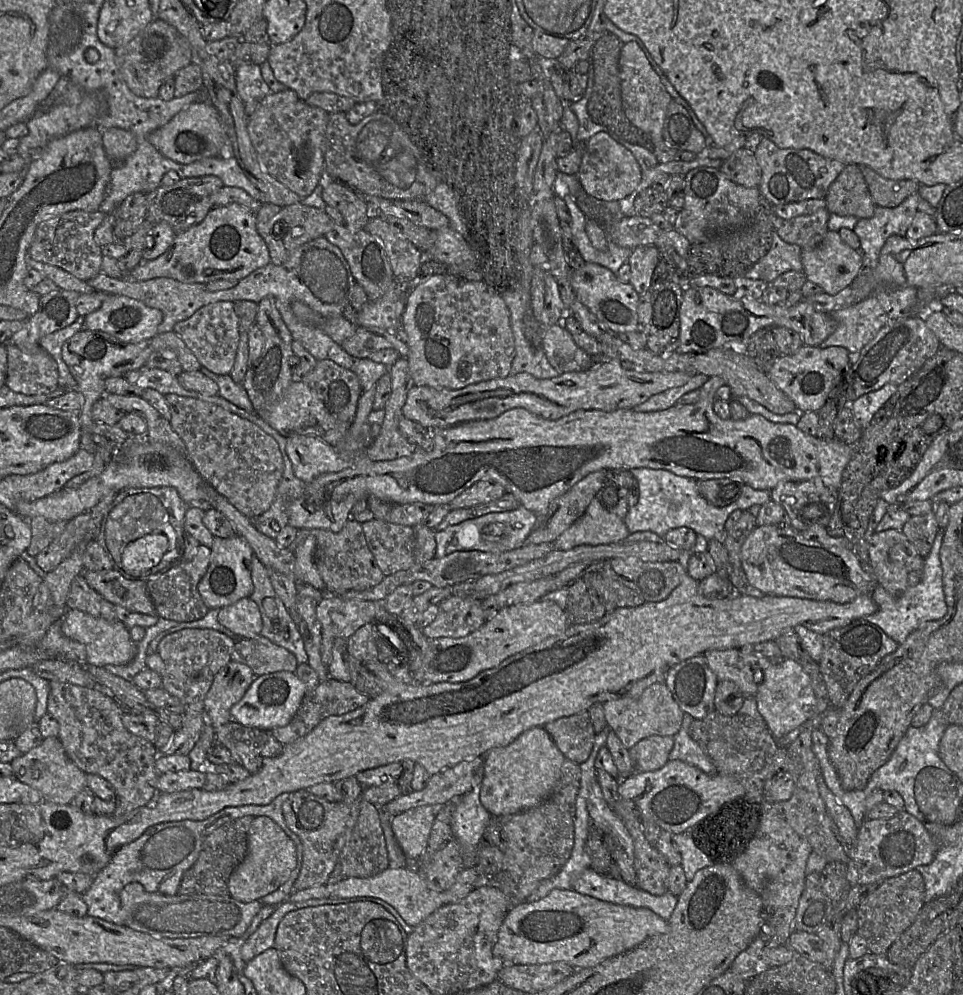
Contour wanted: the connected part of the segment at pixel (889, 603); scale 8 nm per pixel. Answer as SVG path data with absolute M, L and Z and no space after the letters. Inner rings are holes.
M939 530L932 543L929 554L924 558L923 575L921 581L917 585L907 589L899 596L892 596L880 585L875 584L874 586L871 595L878 605L878 610L863 618L880 627L898 644L902 644L912 632L924 623L939 620L943 618L947 612L940 561L940 548L942 542L943 530Z

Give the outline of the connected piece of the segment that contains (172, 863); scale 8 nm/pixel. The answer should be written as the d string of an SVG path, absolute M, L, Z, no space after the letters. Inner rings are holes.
M283 793L267 805L226 807L201 821L163 822L149 827L139 838L121 846L113 854L109 864L93 877L90 887L82 894L87 905L87 915L123 925L120 893L130 882L139 882L147 892L177 894L182 876L198 859L205 838L231 820L243 816L267 816L286 833L290 829L283 817L282 804L289 796L290 793Z

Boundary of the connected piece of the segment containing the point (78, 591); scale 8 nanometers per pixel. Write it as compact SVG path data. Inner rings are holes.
M83 574L77 575L70 587L66 599L67 609L77 609L93 617L107 621L118 620L115 605L107 601L86 582Z

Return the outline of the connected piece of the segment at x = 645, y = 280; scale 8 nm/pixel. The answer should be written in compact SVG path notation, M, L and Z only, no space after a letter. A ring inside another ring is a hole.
M652 245L638 246L628 259L629 283L639 293L647 292L653 284L652 275L660 258L660 250Z

